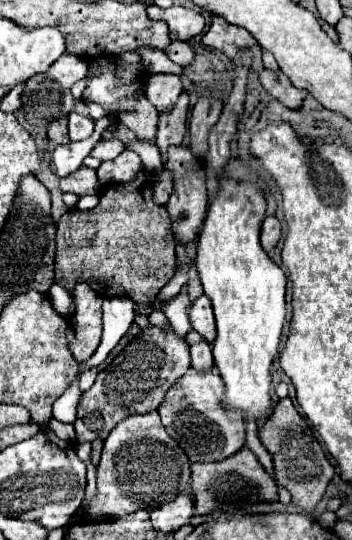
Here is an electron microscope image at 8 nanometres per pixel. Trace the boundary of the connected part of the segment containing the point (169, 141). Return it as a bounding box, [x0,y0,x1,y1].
[155,91,189,161]

